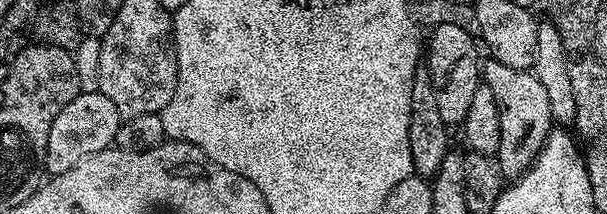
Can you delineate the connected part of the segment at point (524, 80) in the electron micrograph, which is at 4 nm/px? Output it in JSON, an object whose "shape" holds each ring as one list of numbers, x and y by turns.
{"shape":[[488,60,482,66,482,82,494,92,494,104,498,104,500,117,500,139,498,152,494,156,502,168,502,176,506,180,515,180,523,176,532,162,540,154,548,134,554,128,550,100,538,76,531,70,509,68,506,64]]}

